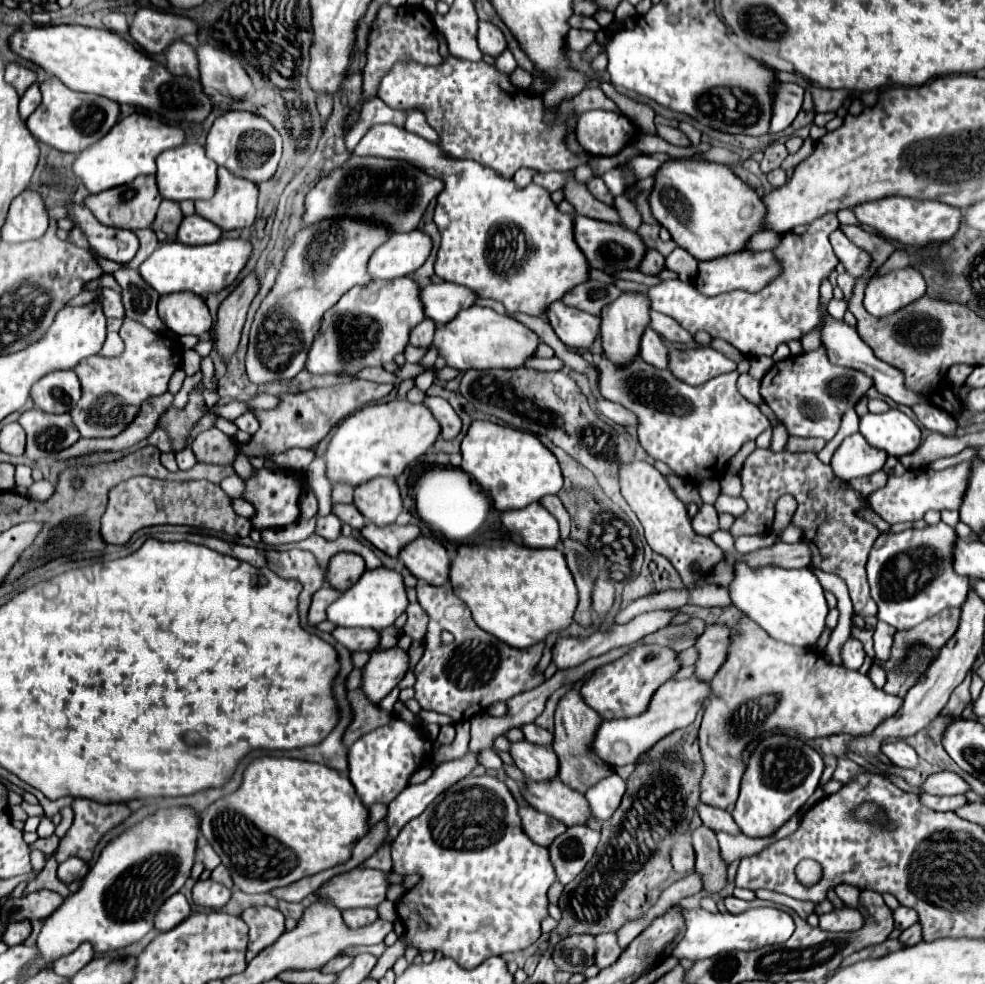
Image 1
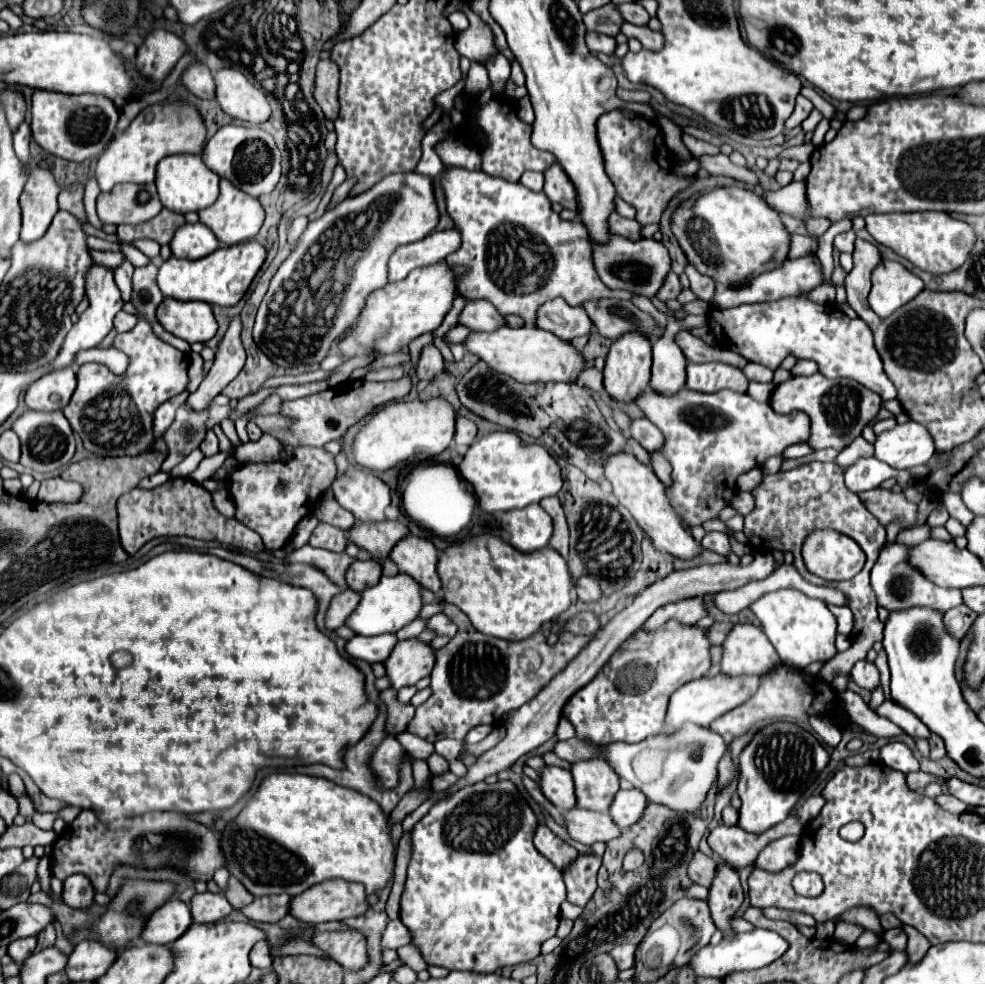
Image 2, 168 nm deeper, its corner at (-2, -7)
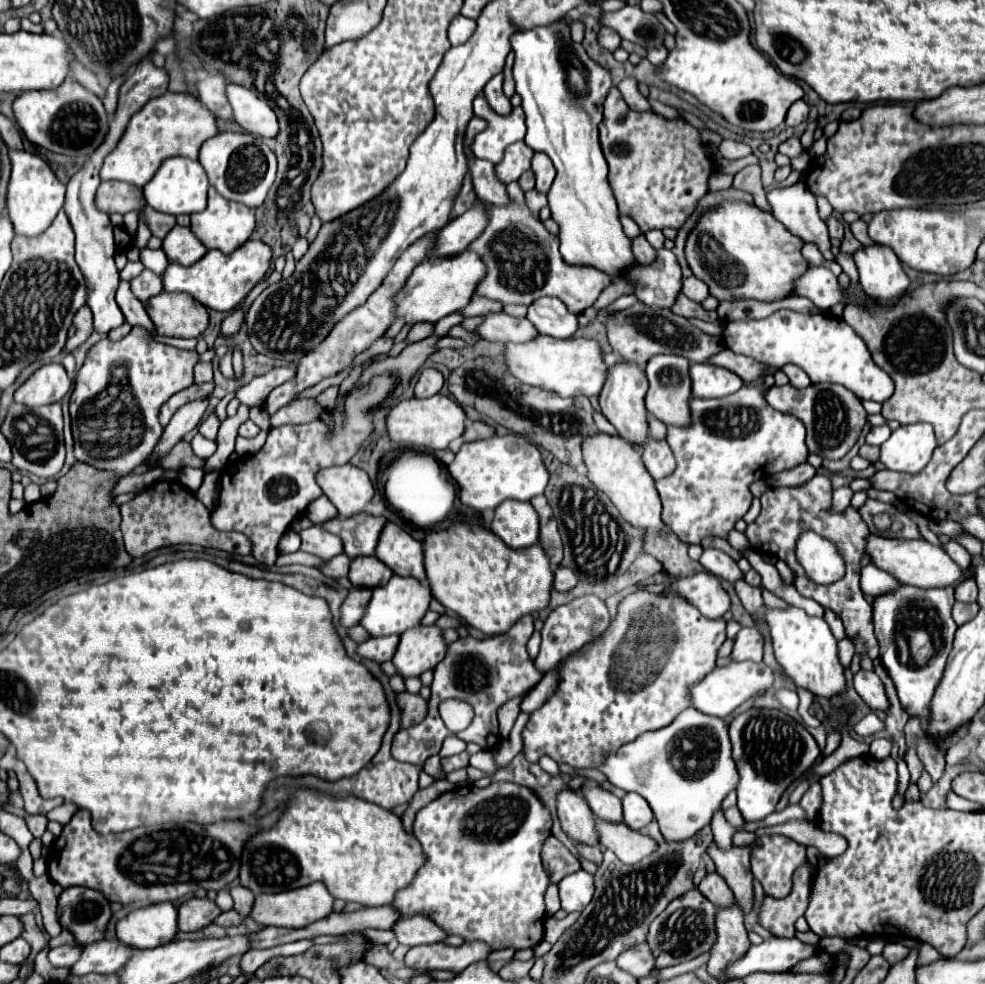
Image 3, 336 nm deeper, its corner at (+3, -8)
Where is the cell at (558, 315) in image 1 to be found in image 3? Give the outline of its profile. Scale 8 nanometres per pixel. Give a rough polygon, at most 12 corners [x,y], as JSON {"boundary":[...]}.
{"boundary":[[555,297],[535,299],[527,319],[541,335],[573,337],[577,317]]}

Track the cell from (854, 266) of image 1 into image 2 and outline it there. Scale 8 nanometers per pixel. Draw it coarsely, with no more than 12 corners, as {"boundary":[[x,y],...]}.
{"boundary":[[852,230],[834,238],[834,248],[852,254]]}

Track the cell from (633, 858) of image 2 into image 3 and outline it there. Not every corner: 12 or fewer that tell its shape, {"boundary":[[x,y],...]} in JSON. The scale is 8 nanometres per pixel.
{"boundary":[[597,819],[599,843],[623,863],[639,863],[655,841],[625,823]]}

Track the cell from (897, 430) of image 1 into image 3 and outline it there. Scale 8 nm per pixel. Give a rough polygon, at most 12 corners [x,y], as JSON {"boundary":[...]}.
{"boundary":[[929,423],[901,425],[881,463],[919,473],[937,447]]}

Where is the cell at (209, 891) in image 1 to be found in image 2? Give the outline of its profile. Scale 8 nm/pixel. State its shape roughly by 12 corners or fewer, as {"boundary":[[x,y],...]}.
{"boundary":[[196,894],[190,902],[194,922],[208,924],[232,912],[224,894]]}

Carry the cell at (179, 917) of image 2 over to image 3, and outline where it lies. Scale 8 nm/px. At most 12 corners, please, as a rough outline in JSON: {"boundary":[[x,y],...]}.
{"boundary":[[155,903],[115,925],[117,939],[135,949],[173,941],[177,909]]}

